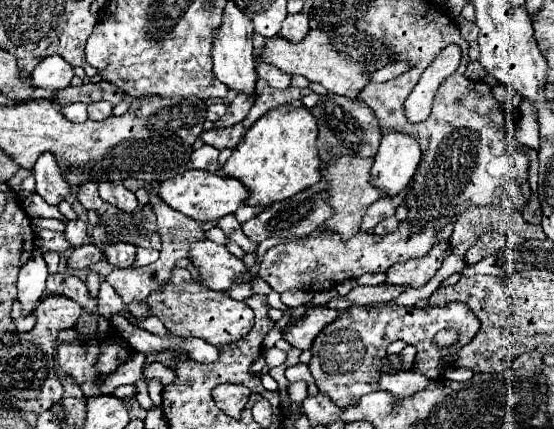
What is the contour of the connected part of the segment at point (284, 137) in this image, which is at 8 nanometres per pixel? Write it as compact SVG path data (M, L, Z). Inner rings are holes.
M276 108L264 114L232 150L228 162L220 168L222 176L240 180L250 196L244 204L254 208L268 208L274 202L292 198L294 194L314 186L320 180L320 158L316 150L318 126L310 110L298 108Z

